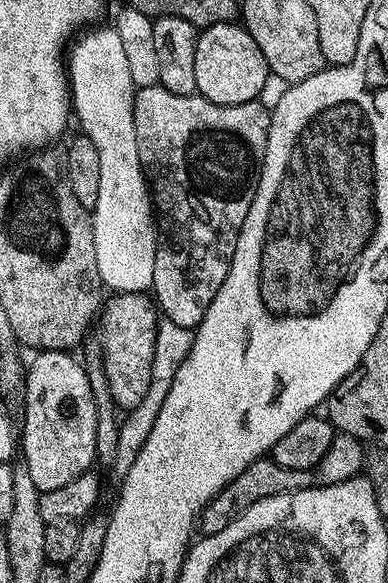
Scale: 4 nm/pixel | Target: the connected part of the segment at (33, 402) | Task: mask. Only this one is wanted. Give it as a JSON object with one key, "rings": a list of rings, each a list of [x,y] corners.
{"rings":[[[40,351],[36,359],[25,367],[23,389],[23,427],[21,423],[22,462],[37,490],[41,493],[61,489],[69,481],[77,481],[85,472],[92,470],[95,459],[95,446],[99,443],[99,411],[95,408],[95,391],[87,371],[66,351]]]}

